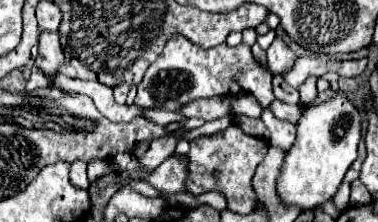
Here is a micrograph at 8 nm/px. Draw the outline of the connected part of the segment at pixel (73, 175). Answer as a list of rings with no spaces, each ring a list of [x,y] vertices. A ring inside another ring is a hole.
[[[76,161],[74,167],[70,167],[70,183],[76,189],[88,191],[88,177],[86,177],[86,163],[84,161]]]

